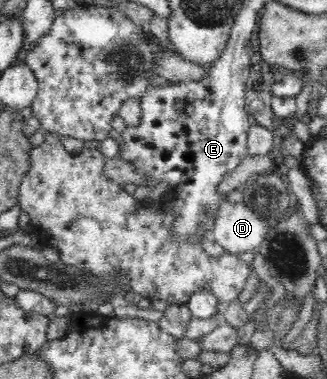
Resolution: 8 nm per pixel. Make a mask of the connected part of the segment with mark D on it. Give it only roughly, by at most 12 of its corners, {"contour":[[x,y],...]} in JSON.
{"contour":[[223,198],[209,233],[226,253],[258,248],[269,221]]}

